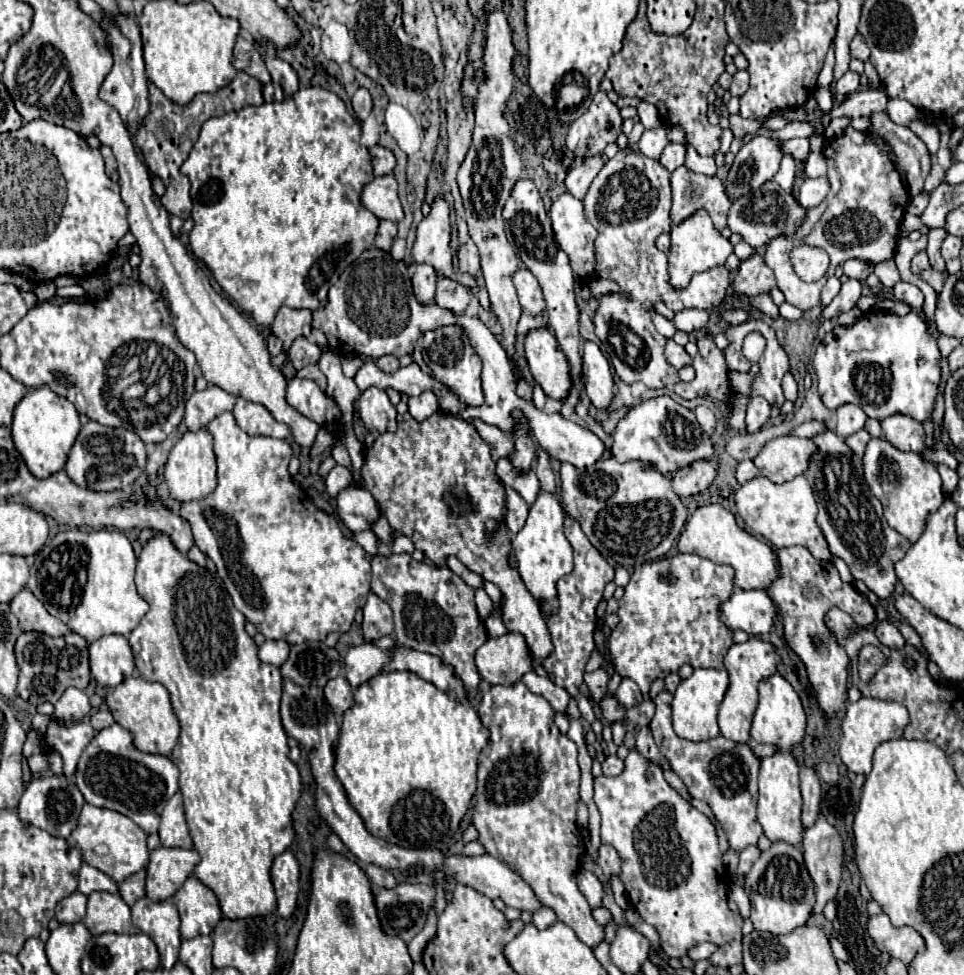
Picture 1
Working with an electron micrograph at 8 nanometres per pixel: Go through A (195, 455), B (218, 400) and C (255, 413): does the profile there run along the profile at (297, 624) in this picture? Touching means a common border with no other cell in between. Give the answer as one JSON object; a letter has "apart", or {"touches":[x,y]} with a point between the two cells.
{"A":{"touches":[215,475]},"B":{"touches":[217,416]},"C":{"touches":[251,434]}}

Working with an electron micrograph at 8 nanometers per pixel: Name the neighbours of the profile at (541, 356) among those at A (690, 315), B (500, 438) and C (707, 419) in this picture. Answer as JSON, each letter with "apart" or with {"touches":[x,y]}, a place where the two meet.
{"A":"apart","B":"apart","C":"apart"}

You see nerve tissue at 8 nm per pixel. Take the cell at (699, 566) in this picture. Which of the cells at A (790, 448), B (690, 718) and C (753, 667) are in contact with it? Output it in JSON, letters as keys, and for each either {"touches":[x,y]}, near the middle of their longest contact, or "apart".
{"A":"apart","B":{"touches":[709,667]},"C":{"touches":[726,653]}}

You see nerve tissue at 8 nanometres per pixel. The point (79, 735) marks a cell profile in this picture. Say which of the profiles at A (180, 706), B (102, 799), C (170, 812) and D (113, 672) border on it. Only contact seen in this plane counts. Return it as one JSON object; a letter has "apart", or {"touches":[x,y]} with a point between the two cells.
{"A":"apart","B":{"touches":[81,754]},"C":"apart","D":"apart"}

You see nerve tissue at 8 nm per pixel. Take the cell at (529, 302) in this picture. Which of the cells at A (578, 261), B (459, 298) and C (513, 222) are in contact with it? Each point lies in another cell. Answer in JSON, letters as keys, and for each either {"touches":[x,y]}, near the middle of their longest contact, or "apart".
{"A":"apart","B":"apart","C":{"touches":[539,283]}}

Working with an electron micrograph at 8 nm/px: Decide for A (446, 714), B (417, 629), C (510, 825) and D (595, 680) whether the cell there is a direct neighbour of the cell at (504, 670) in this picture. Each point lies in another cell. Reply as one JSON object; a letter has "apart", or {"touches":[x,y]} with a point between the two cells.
{"A":"apart","B":{"touches":[474,660]},"C":{"touches":[505,684]},"D":"apart"}

